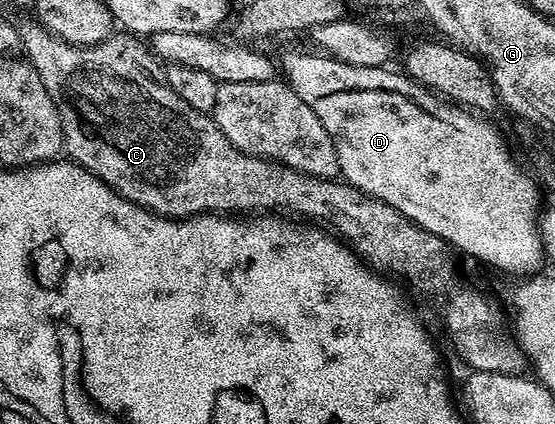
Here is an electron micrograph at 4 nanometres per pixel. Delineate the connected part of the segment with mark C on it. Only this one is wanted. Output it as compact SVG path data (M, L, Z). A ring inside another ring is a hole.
M34 19L18 21L16 26L22 40L23 54L42 77L42 85L46 85L46 93L50 93L60 114L67 158L97 175L124 199L169 219L190 219L205 213L260 211L256 213L287 213L304 221L327 225L332 234L349 244L373 271L395 277L405 284L408 282L412 286L413 296L416 294L430 299L444 318L444 327L448 330L453 349L460 354L462 362L469 363L472 371L525 374L524 350L517 345L515 338L510 337L509 332L508 335L504 332L504 315L499 305L476 287L460 287L460 279L456 276L457 256L453 247L442 241L442 237L411 223L405 215L398 213L398 209L386 205L381 199L364 195L346 182L315 179L273 159L260 159L257 155L242 153L229 141L226 133L218 129L211 114L190 109L190 105L186 105L186 101L170 89L167 78L156 72L157 64L151 50L145 44L143 47L140 44L143 42L131 34L113 33L92 47L80 47L64 42Z

